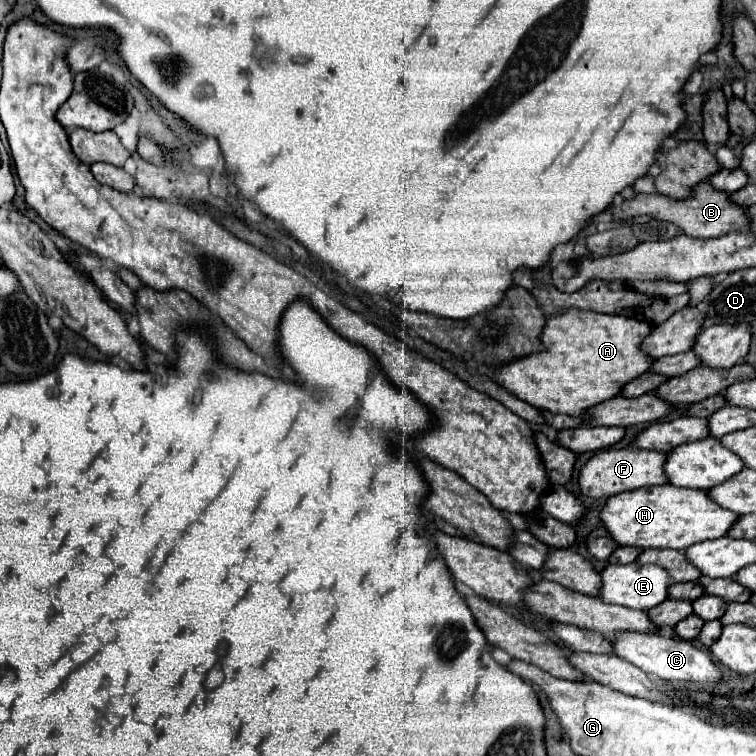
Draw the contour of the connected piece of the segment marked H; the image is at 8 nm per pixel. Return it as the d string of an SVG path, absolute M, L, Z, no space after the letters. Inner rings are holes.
M672 484L648 486L608 498L602 514L604 528L620 546L636 548L688 548L704 540L728 536L738 514L716 504L708 492L678 488Z

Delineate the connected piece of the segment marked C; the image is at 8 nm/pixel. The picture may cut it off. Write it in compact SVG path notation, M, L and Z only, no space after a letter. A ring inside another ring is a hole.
M618 632L612 636L612 646L618 658L628 660L646 674L654 674L666 682L694 682L694 684L714 686L724 678L724 672L712 660L710 652L692 646L688 640L678 640L674 636L664 636L664 634L648 636L638 632Z

